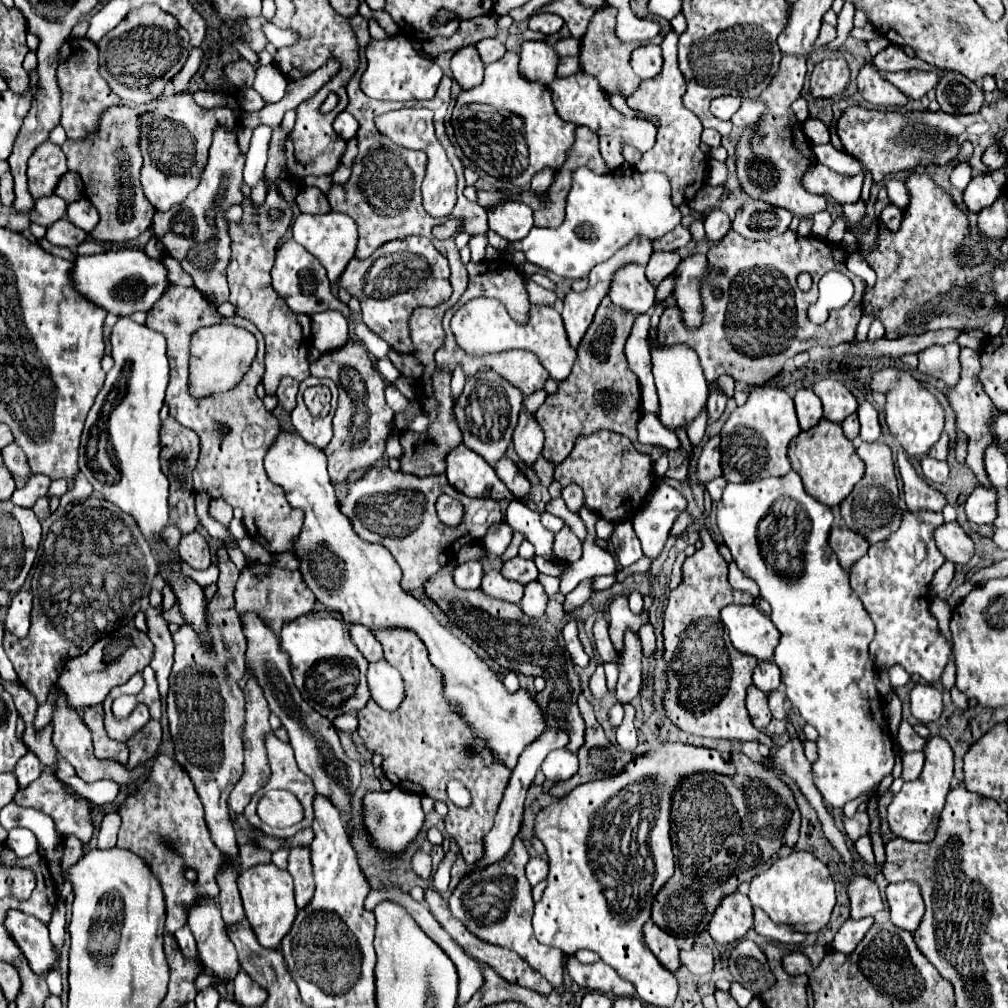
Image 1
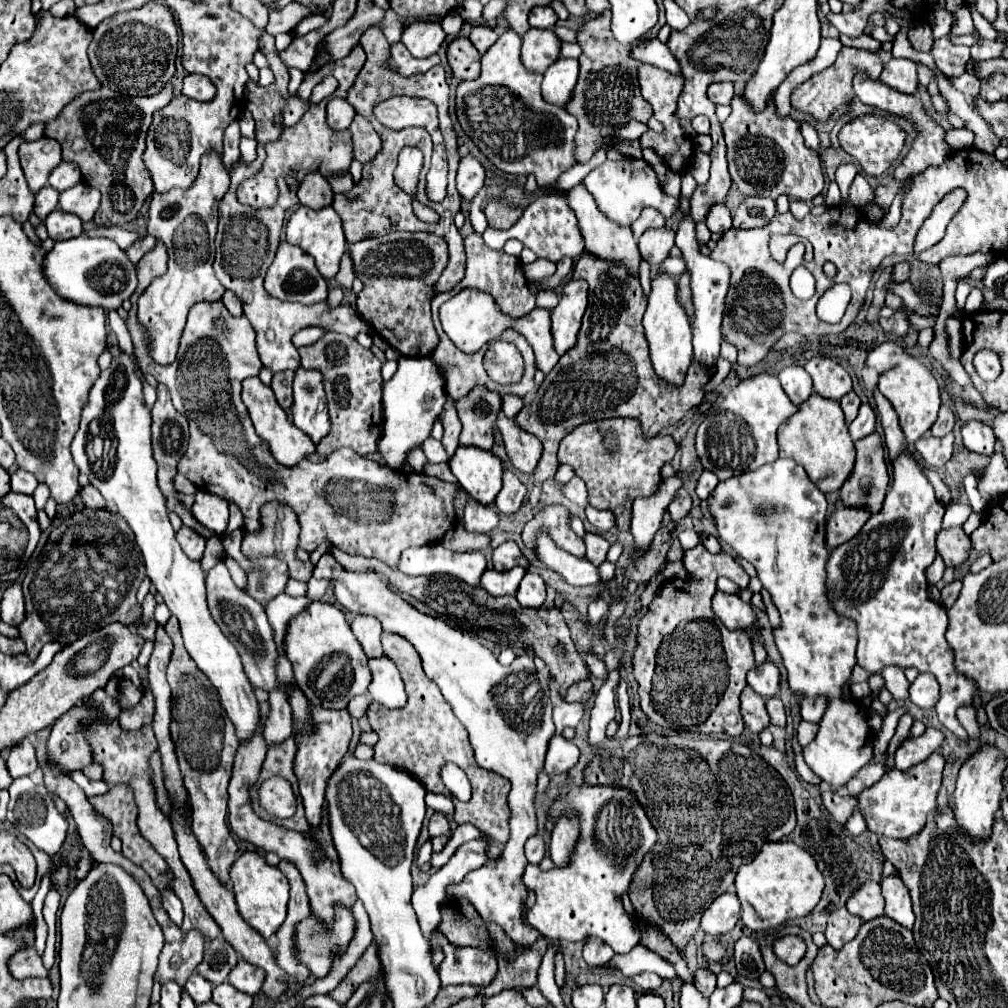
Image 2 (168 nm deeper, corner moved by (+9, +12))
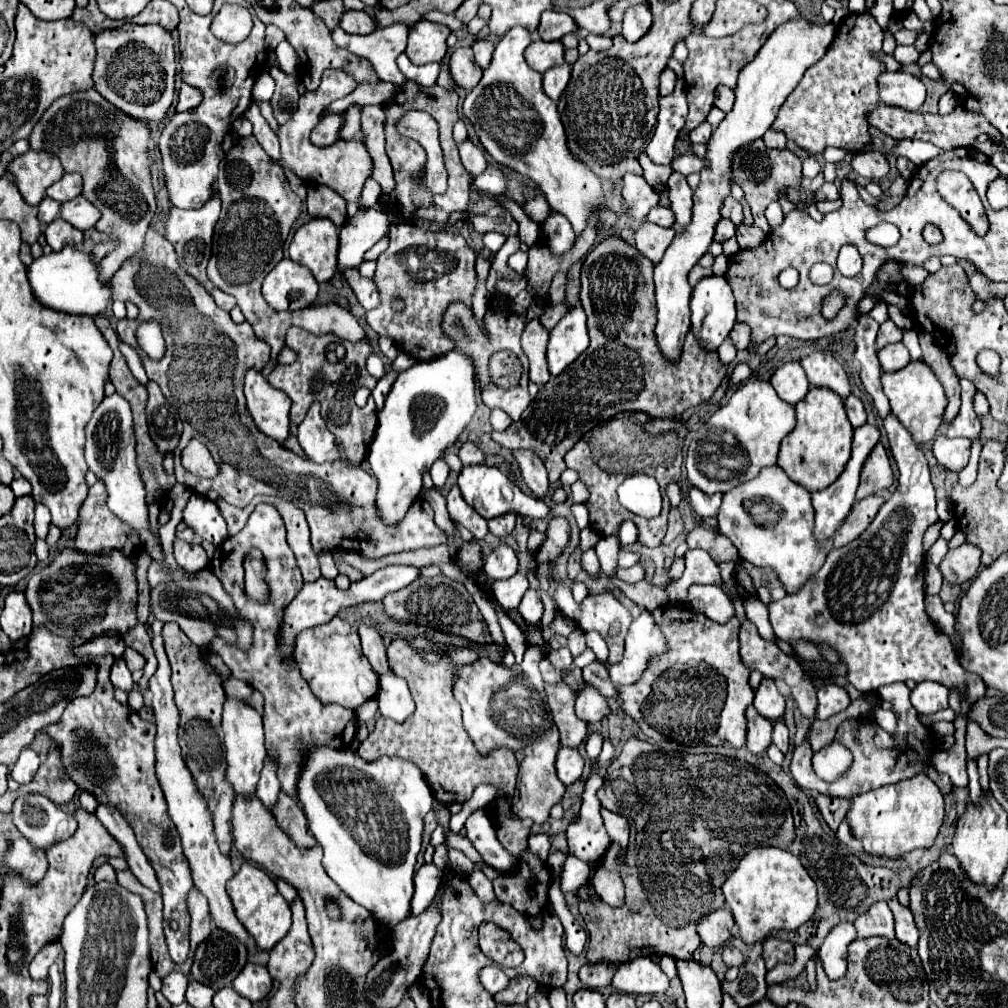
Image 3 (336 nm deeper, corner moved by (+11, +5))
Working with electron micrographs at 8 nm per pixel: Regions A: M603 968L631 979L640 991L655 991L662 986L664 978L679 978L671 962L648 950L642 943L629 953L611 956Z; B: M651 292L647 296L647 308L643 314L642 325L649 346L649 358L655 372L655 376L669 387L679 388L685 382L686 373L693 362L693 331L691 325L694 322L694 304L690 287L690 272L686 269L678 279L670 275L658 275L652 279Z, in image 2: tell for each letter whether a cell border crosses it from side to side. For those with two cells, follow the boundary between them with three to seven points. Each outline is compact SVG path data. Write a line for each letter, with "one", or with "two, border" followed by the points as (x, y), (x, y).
A: two, border (630, 978), (641, 971), (657, 973), (663, 978)
B: two, border (677, 279), (676, 300), (692, 323)

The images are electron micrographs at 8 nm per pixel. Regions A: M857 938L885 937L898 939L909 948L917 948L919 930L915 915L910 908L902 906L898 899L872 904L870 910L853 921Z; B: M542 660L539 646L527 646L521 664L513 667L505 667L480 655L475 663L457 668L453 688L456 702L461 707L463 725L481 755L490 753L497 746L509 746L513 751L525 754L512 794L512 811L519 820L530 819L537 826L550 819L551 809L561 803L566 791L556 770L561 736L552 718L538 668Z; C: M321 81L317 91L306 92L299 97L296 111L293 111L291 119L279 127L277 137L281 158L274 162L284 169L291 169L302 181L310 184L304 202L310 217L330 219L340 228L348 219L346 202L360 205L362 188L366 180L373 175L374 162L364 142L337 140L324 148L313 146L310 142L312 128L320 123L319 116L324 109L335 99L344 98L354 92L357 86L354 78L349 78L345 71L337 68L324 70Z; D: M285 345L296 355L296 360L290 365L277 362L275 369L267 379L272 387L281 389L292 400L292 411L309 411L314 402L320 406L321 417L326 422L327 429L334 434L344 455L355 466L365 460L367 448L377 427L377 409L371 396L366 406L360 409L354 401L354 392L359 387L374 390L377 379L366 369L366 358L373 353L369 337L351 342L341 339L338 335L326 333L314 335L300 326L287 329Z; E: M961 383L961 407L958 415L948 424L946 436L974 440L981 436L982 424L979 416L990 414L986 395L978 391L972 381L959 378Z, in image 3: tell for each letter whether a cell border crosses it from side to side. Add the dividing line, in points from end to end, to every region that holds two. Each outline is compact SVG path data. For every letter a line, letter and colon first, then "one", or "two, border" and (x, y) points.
A: two, border (888, 902), (887, 904), (893, 915), (895, 937)
B: one
C: two, border (310, 184), (314, 182), (328, 186), (346, 201)
D: one
E: two, border (979, 391), (973, 397), (973, 409), (978, 416)

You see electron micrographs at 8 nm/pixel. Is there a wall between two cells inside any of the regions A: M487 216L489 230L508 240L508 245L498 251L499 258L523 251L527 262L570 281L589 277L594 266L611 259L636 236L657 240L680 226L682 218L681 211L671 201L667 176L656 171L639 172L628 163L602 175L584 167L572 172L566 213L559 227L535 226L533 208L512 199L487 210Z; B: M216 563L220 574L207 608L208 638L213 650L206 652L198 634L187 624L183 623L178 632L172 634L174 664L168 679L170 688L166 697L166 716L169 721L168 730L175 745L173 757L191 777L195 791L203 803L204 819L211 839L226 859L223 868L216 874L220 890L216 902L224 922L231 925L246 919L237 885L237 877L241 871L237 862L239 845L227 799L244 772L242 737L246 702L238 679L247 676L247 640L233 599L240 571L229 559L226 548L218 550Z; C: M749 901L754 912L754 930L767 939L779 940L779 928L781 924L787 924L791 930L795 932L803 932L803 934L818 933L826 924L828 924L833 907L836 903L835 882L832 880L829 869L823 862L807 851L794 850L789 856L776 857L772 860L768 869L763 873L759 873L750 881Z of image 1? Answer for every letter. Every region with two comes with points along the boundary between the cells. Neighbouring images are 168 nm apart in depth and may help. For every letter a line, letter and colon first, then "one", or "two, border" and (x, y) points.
A: two, border (533, 224), (522, 238), (508, 241)
B: one
C: one

